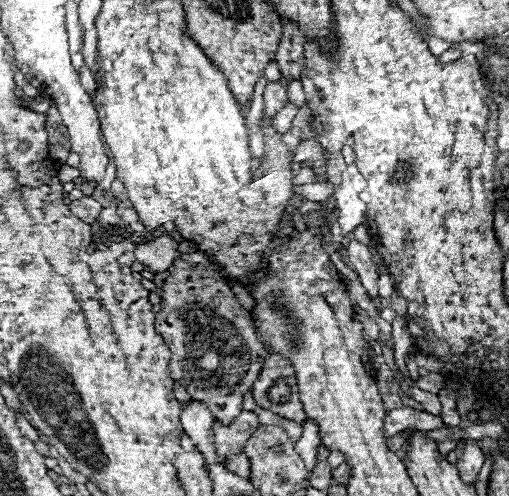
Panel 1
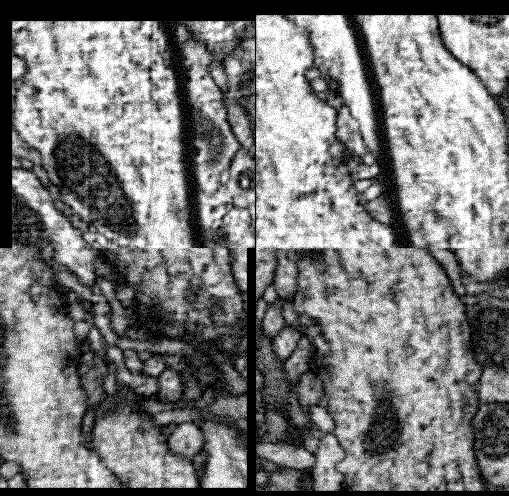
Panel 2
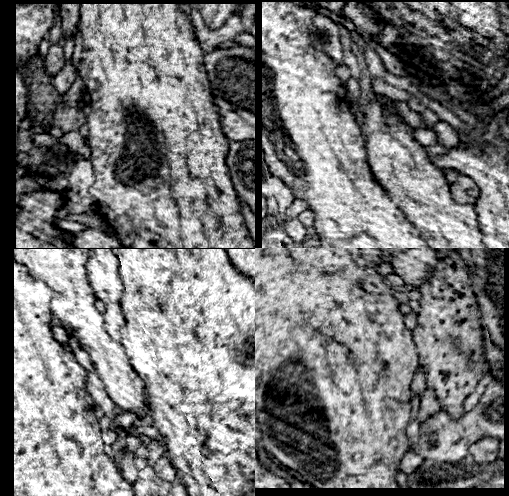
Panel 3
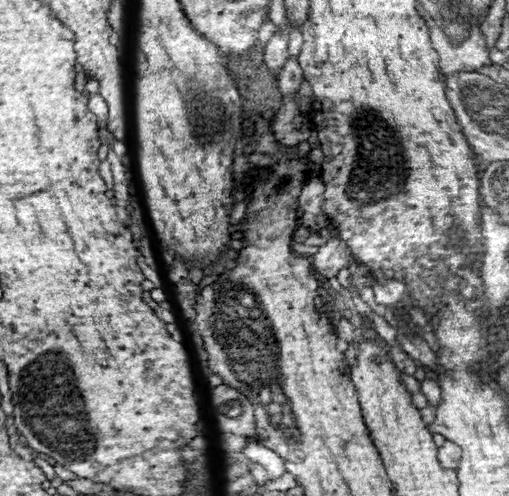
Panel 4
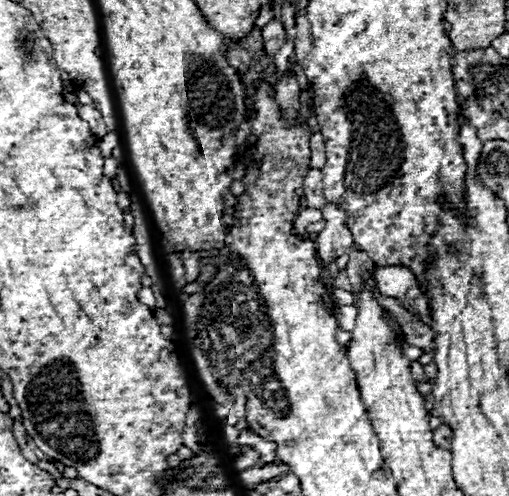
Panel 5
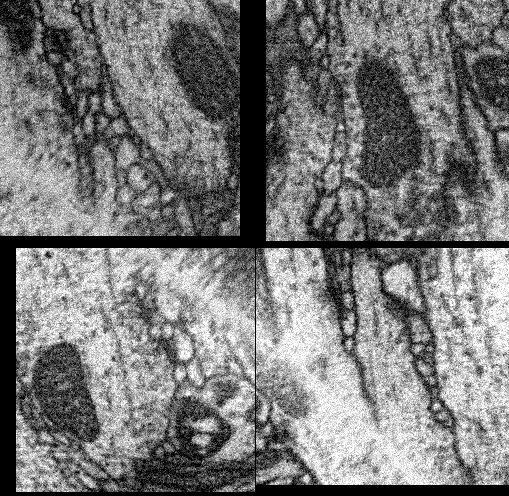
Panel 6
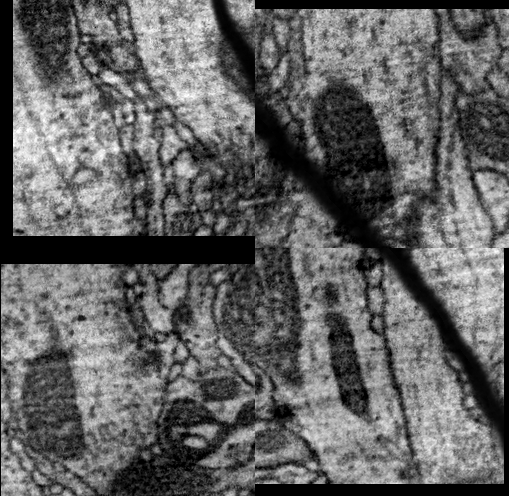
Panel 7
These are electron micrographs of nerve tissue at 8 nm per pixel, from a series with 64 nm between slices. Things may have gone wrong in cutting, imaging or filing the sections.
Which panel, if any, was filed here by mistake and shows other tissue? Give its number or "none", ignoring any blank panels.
none

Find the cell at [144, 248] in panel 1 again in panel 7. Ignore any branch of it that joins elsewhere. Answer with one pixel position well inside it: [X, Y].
[172, 290]

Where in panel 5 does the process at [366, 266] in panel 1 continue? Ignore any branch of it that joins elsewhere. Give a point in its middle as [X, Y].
[335, 241]

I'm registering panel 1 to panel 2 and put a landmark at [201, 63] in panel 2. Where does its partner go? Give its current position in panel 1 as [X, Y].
[214, 270]

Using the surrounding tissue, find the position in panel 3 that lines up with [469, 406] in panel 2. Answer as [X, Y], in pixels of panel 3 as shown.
[221, 144]

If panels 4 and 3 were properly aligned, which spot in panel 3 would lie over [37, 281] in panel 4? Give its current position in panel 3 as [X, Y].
[275, 283]

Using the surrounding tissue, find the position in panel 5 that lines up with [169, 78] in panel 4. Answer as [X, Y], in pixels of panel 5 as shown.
[179, 97]

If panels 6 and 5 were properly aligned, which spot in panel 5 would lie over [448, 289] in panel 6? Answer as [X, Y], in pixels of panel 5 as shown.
[449, 292]

